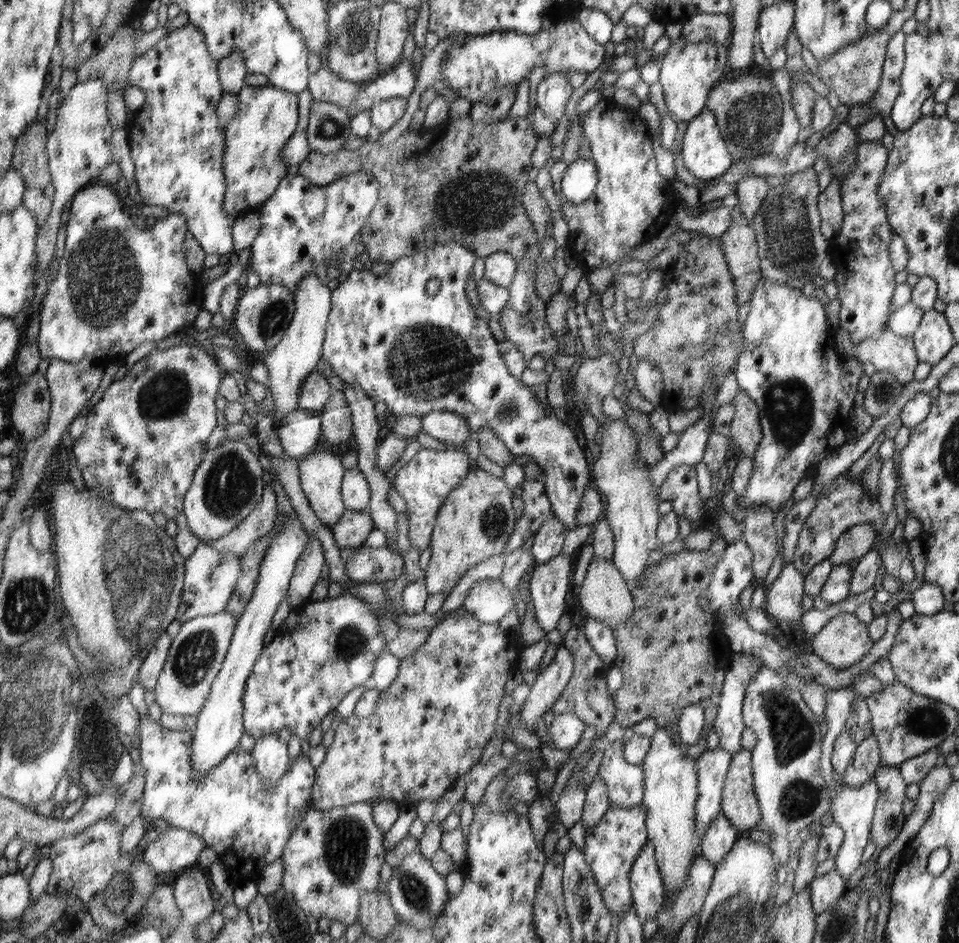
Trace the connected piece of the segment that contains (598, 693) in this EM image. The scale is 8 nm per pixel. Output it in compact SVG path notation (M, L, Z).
M571 627L566 633L562 646L565 646L573 654L572 678L570 678L560 698L552 705L551 710L555 715L566 714L567 712L576 713L585 724L594 726L596 739L601 734L604 735L608 726L615 722L616 705L613 694L610 694L607 688L606 674L608 670L604 668L602 658L591 649L585 634L579 627Z

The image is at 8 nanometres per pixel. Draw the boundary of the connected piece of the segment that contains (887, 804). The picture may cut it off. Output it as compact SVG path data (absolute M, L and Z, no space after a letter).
M897 766L880 767L873 778L879 789L879 798L875 806L874 823L872 824L871 841L876 843L878 849L887 847L899 835L903 828L906 816L902 811L902 802L907 797L907 781L903 779L902 772Z

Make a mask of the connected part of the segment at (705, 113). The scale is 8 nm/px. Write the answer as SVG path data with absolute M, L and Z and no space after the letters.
M707 106L687 123L682 146L681 157L686 168L707 183L718 181L733 165L715 113Z

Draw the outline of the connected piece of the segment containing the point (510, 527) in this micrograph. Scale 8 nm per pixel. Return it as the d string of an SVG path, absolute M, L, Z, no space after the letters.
M476 466L475 470L470 468L468 476L460 481L460 485L449 494L448 499L445 500L439 516L435 523L434 532L431 536L432 555L428 564L428 568L424 571L427 591L429 594L445 594L449 596L455 590L456 584L465 573L476 567L477 564L483 562L491 556L503 555L504 549L507 548L508 539L514 532L514 510L512 510L512 492L504 480L496 478L492 474L485 472L482 468Z

